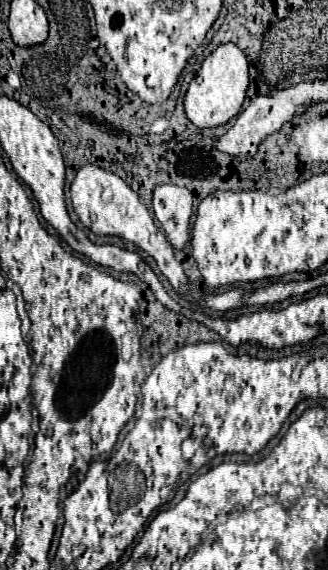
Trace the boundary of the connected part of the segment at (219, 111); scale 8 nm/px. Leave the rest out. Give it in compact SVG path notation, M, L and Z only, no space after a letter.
M226 43L214 49L202 63L198 71L200 83L190 83L184 95L184 109L188 119L198 127L218 127L230 121L242 107L248 89L248 59L234 45Z

